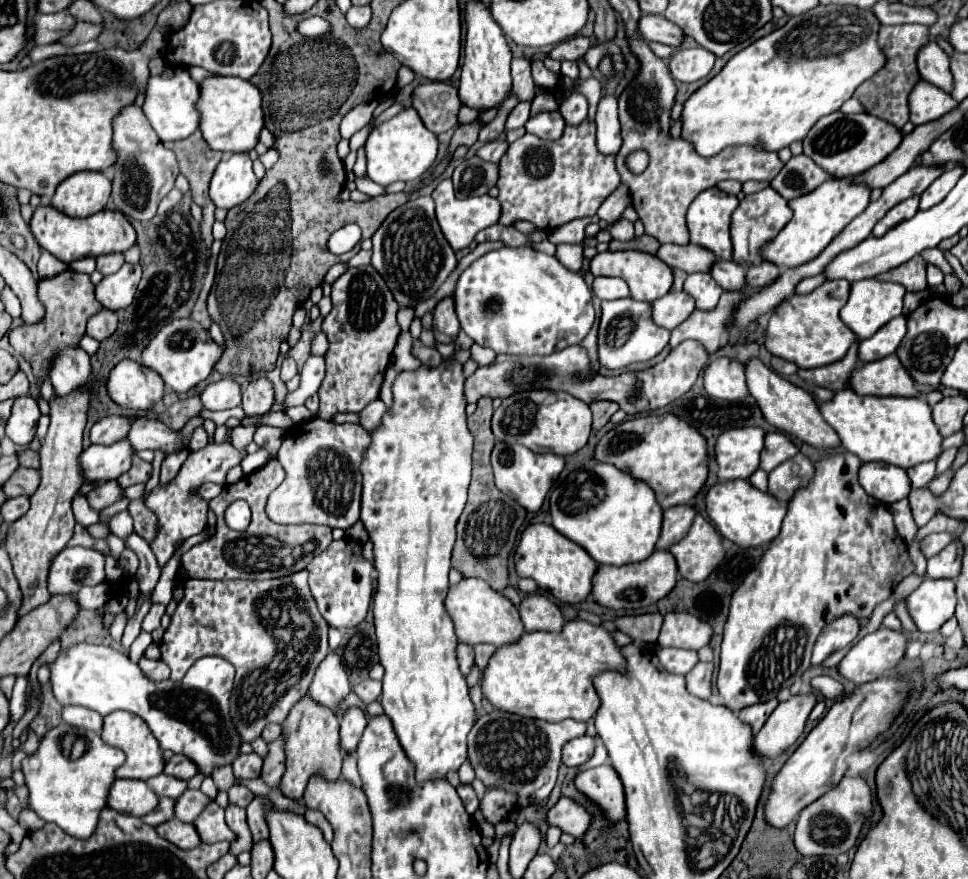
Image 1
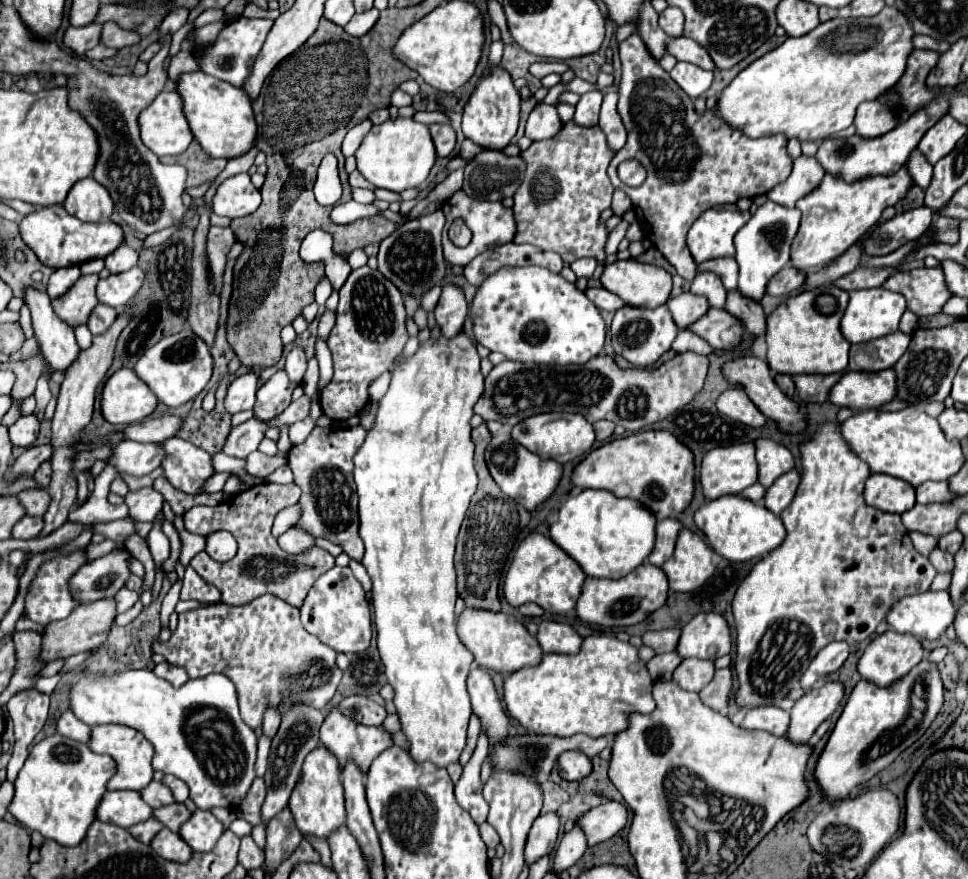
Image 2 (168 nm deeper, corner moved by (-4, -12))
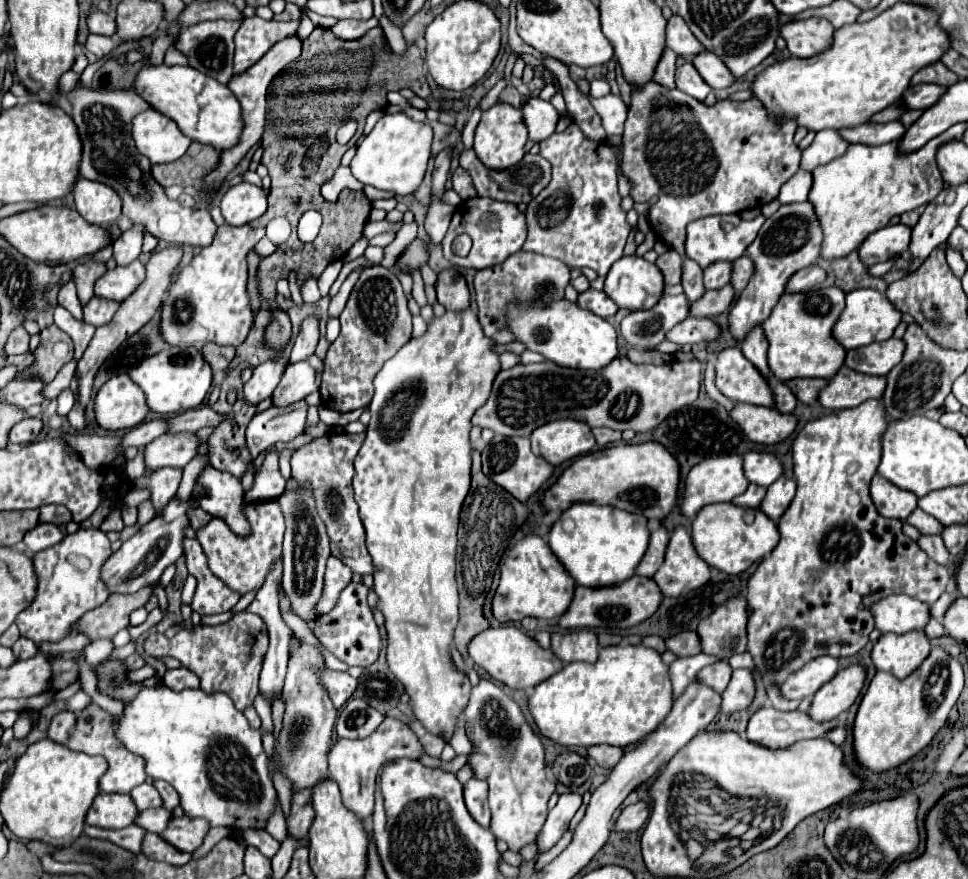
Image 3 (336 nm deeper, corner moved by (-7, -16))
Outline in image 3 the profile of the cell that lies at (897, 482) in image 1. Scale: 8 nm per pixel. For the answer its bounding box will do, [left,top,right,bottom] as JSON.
[870,474,918,520]

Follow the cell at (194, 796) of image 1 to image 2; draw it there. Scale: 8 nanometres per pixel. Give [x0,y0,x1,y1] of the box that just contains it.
[155,804,191,832]

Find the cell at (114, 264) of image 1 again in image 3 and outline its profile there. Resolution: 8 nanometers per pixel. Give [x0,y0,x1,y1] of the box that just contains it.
[114,224,146,266]

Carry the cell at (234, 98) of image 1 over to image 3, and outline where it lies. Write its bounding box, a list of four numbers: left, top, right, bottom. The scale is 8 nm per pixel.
[134,66,240,150]

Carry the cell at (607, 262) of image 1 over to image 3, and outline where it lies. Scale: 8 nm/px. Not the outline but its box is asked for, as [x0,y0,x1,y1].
[604,256,664,310]

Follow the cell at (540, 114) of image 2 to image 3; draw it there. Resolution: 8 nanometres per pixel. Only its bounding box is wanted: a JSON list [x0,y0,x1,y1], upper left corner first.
[520,98,560,142]

